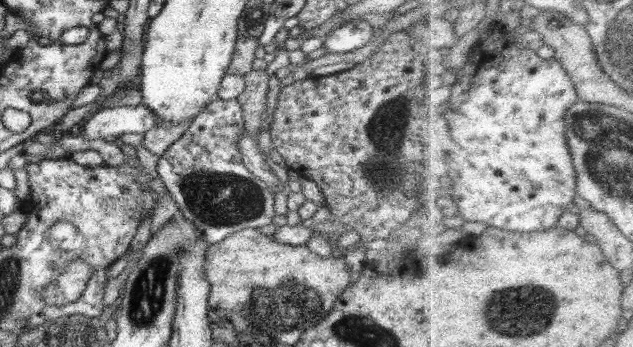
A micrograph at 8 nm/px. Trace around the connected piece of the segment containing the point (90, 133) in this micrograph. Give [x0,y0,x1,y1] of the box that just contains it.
[77,101,160,141]

